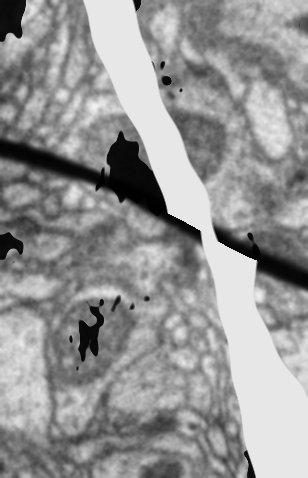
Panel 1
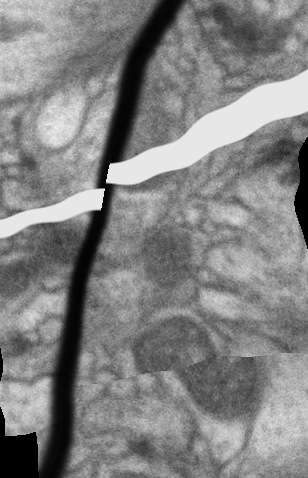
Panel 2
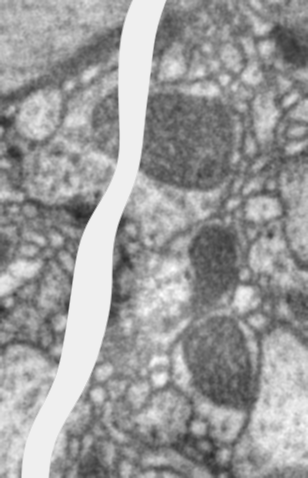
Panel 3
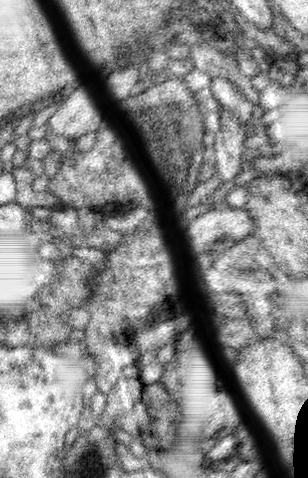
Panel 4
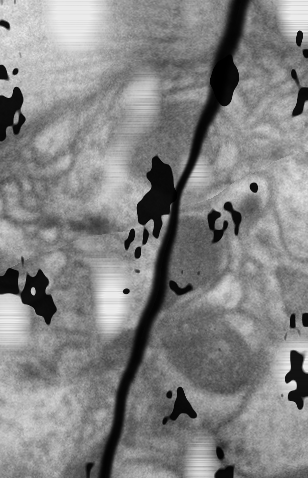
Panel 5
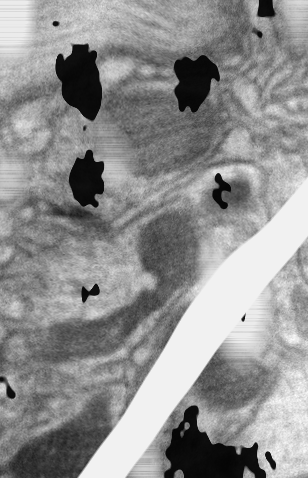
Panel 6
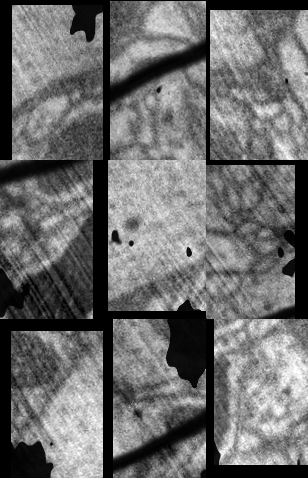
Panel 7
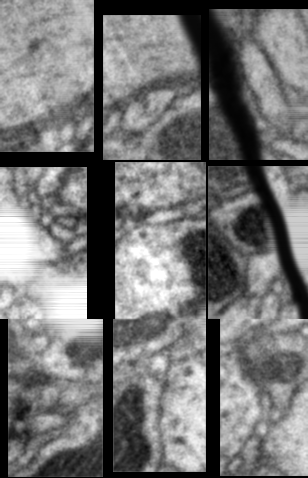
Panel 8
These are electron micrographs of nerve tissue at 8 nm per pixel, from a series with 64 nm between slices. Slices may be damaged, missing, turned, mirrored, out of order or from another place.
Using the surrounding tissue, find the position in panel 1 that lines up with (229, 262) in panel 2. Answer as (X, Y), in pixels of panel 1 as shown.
(34, 245)

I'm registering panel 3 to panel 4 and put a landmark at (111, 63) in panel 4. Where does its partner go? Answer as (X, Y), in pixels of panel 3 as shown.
(165, 48)

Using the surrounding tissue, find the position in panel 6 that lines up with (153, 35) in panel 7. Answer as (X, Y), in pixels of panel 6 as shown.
(225, 160)

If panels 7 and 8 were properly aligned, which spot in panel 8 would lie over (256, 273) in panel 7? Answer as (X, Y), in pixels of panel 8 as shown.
(55, 263)

